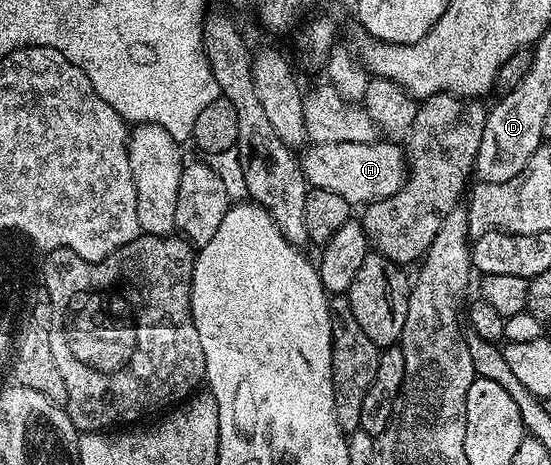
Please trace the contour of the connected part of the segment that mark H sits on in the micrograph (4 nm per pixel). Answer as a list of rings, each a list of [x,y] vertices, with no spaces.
[[[385,139],[374,143],[337,142],[310,144],[300,156],[303,176],[313,188],[328,189],[353,205],[366,205],[374,200],[383,200],[403,187],[408,173],[406,152],[393,141]]]

